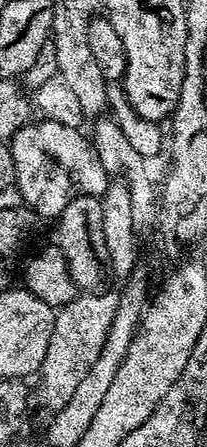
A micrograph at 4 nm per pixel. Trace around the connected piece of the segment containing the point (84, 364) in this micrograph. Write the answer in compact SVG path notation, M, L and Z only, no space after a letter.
M110 291L83 293L56 312L55 330L51 332L45 359L37 374L39 385L43 388L43 401L51 411L63 409L65 403L69 403L73 390L79 386L81 379L85 379L89 367L93 367L98 359L105 335L113 321L115 298L116 294Z

